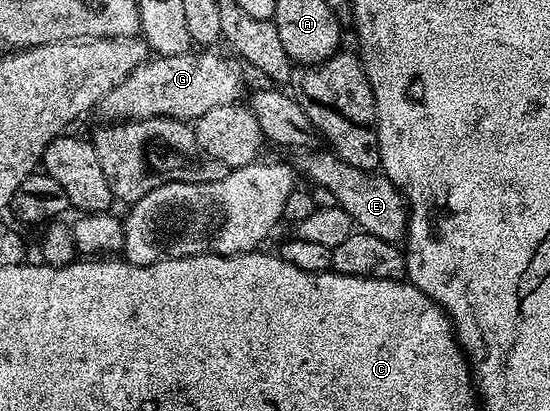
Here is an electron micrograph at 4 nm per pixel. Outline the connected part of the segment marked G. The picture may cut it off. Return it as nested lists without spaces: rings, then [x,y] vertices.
[[[207,49],[203,55],[188,53],[179,56],[151,57],[142,63],[121,85],[117,85],[103,98],[101,111],[108,115],[111,121],[126,121],[129,119],[152,119],[165,117],[172,121],[194,121],[209,113],[209,109],[217,109],[217,105],[234,103],[240,98],[239,90],[244,90],[245,84],[240,75],[240,68],[229,60],[214,55],[214,50]]]

